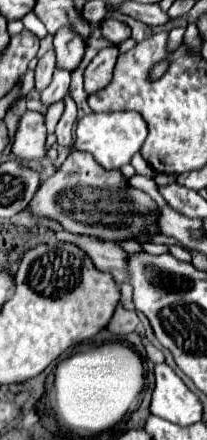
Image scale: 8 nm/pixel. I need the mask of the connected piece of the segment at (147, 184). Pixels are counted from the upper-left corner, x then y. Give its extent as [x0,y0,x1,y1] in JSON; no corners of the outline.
[130,176,166,208]

